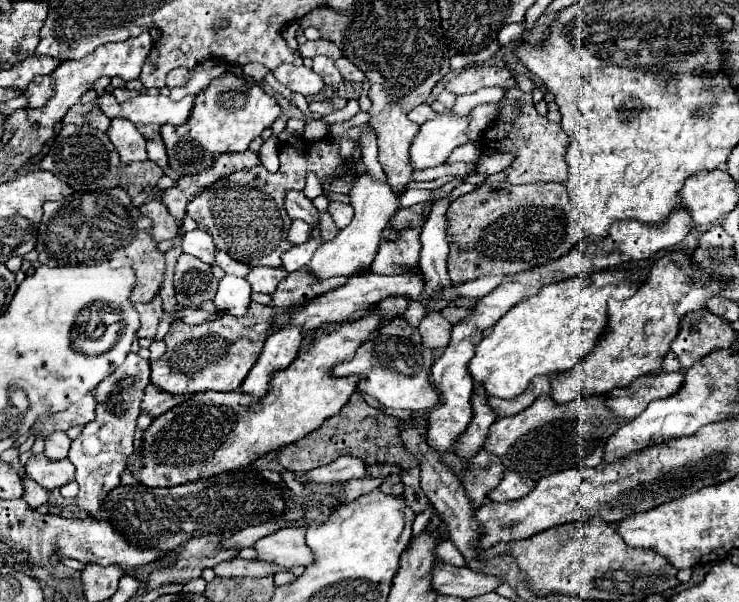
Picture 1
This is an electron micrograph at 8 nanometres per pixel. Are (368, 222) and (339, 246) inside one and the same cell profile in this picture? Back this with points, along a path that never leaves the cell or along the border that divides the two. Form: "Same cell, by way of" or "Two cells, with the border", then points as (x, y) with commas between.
Same cell, by way of (359, 237)

